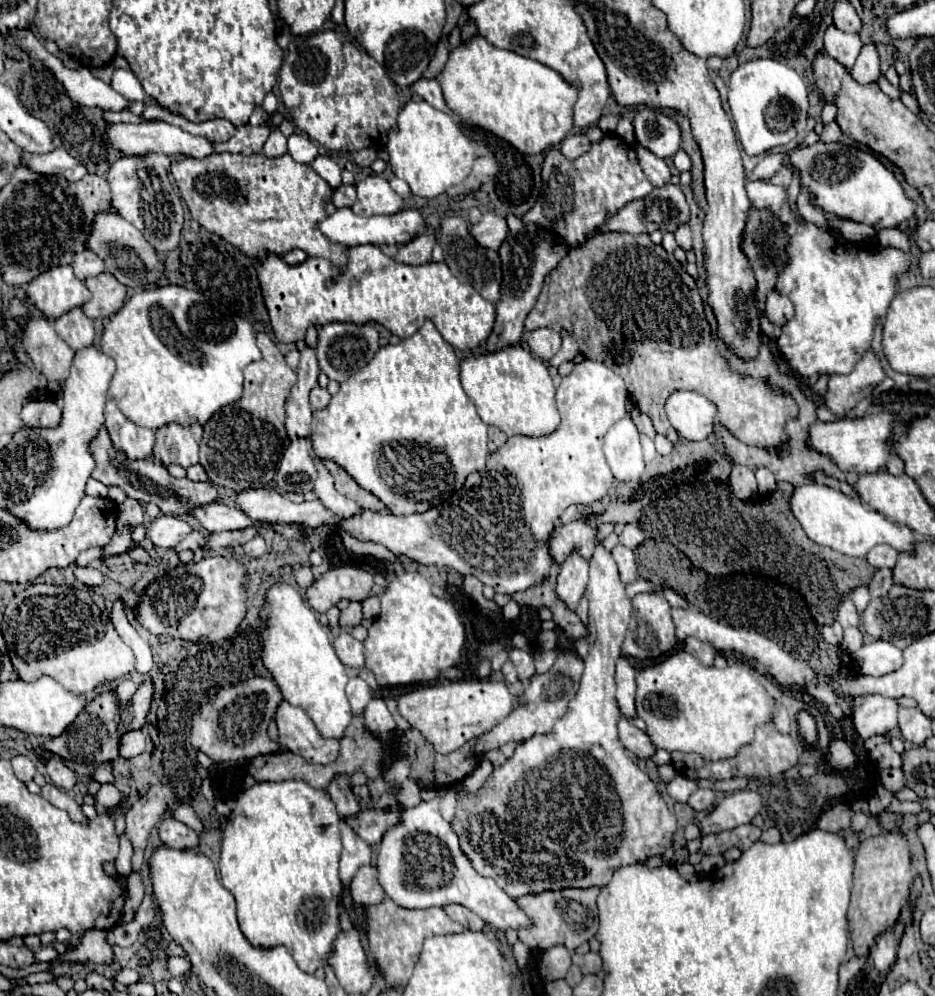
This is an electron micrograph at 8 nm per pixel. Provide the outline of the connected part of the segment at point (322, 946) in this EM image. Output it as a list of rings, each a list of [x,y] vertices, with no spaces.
[[[284,780],[284,782],[256,782],[250,786],[246,792],[240,794],[232,814],[228,816],[224,836],[222,836],[222,858],[220,858],[220,880],[224,888],[228,888],[238,904],[238,924],[244,936],[254,944],[254,946],[276,946],[282,944],[290,950],[292,958],[300,966],[300,970],[314,974],[318,966],[322,966],[322,958],[330,952],[332,948],[332,938],[340,932],[338,926],[338,896],[342,890],[340,878],[338,878],[338,860],[340,860],[340,830],[338,830],[338,812],[336,812],[336,802],[328,798],[326,790],[316,790],[308,786],[306,782],[296,782],[296,780]]]

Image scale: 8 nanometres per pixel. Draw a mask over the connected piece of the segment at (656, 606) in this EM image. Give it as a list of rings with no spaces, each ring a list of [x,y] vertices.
[[[642,592],[632,598],[632,620],[626,632],[626,640],[622,646],[622,652],[632,658],[660,658],[668,654],[678,644],[678,638],[674,636],[674,624],[672,624],[672,606],[668,600],[658,592]]]

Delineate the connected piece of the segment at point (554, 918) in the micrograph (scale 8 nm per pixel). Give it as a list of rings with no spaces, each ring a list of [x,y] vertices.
[[[592,886],[586,890],[576,890],[576,888],[558,890],[558,892],[550,890],[536,896],[518,898],[516,904],[534,920],[534,928],[518,930],[518,938],[532,950],[546,950],[560,942],[570,950],[578,948],[580,944],[592,940],[598,930],[598,908],[596,908],[598,894],[600,894],[600,888]]]

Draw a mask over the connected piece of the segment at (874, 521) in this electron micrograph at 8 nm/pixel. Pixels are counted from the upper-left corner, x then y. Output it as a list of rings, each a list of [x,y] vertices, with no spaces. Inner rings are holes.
[[[808,482],[794,486],[790,510],[802,524],[808,538],[812,538],[816,544],[830,546],[832,550],[846,556],[866,556],[868,550],[874,548],[876,544],[890,544],[898,552],[910,552],[916,544],[916,534],[910,528],[886,520],[876,510],[862,506],[858,498],[850,498],[824,484]]]

